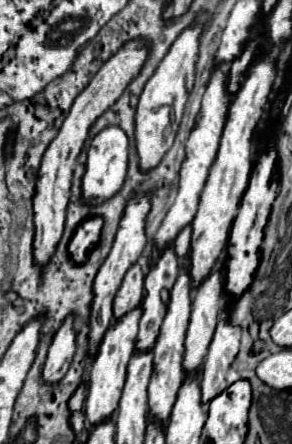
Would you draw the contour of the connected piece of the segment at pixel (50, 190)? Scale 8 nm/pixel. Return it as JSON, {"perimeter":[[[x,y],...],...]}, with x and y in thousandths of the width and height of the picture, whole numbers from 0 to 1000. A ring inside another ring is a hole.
{"perimeter":[[[445,90],[432,95],[315,176],[315,185],[267,212],[253,225],[240,257],[226,261],[199,306],[164,329],[144,374],[130,387],[130,414],[123,414],[123,441],[116,441],[116,509],[123,509],[123,536],[116,536],[116,577],[130,595],[158,595],[171,586],[199,541],[212,536],[219,518],[219,491],[226,491],[226,464],[247,419],[247,392],[267,360],[267,347],[301,320],[308,288],[329,275],[336,261],[349,261],[432,203],[432,194],[479,167],[493,140],[507,131],[507,95],[500,90]]]}

